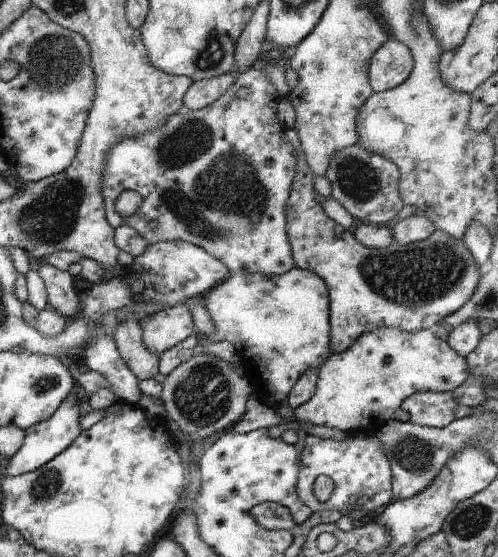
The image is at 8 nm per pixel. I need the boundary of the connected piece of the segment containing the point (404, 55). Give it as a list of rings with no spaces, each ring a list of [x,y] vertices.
[[[388,40],[371,57],[368,79],[375,93],[391,90],[409,78],[414,58],[405,44]]]

